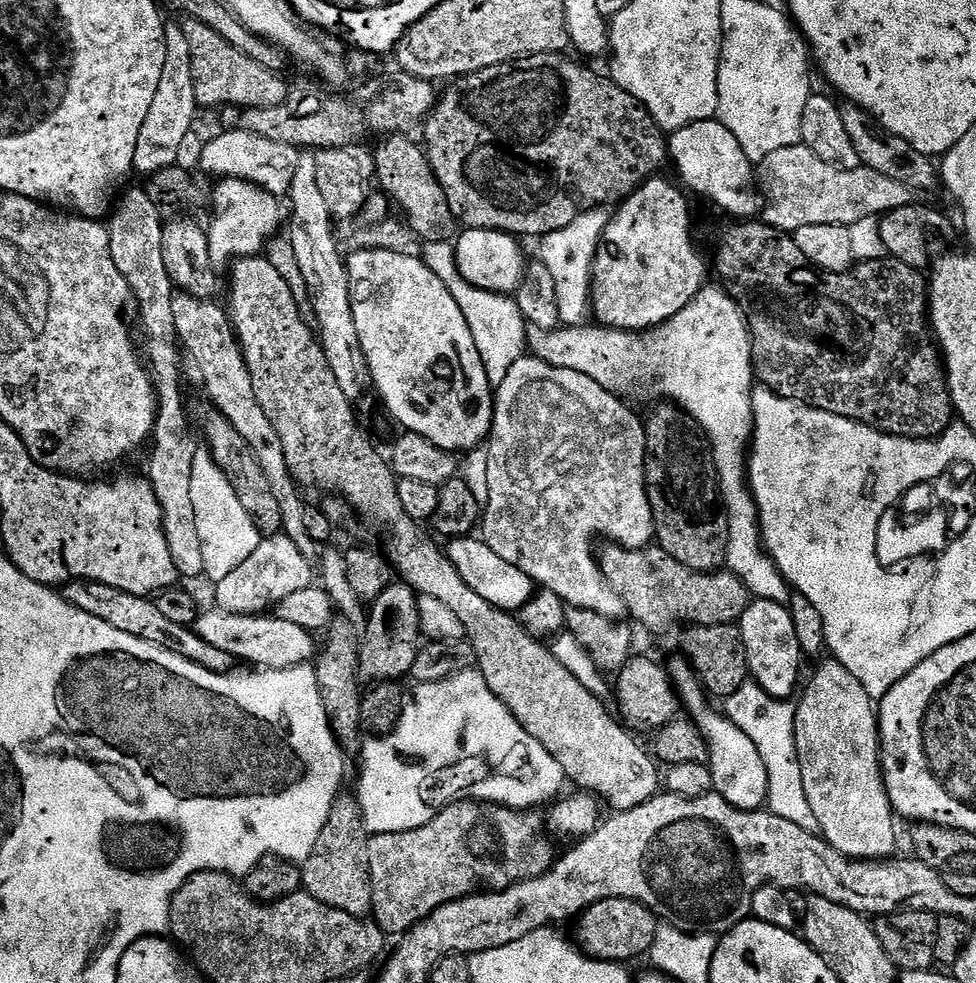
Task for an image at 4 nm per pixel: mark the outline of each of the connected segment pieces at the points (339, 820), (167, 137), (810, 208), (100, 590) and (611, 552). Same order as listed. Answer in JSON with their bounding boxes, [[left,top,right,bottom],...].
[[302,795,372,917],[133,23,198,174],[756,143,915,234],[62,580,234,672],[598,542,750,632]]

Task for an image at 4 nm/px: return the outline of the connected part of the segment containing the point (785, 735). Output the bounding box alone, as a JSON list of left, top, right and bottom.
[723,682,819,833]

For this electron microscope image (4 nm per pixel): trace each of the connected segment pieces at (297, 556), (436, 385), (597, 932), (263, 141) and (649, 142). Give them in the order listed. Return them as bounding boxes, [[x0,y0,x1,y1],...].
[[216,535,314,616],[347,249,496,454],[576,898,658,962],[199,130,301,198],[422,52,669,238]]

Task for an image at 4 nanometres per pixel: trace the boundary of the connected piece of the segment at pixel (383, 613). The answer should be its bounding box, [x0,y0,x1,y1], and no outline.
[360,582,422,684]

